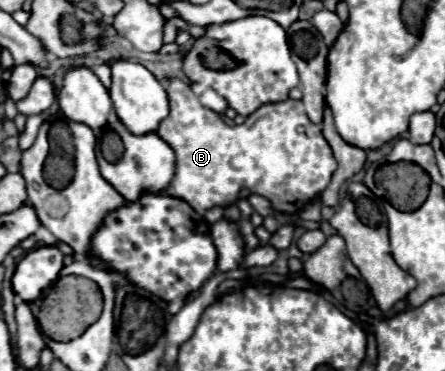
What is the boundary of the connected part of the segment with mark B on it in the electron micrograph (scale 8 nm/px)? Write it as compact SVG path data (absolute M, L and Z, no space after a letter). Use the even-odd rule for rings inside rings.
M171 77L165 89L169 95L171 113L159 125L157 133L177 155L175 177L165 193L169 193L169 197L187 201L199 215L215 205L233 205L243 187L247 187L251 193L267 197L275 211L297 215L329 185L331 175L337 169L337 161L322 135L322 126L315 125L309 119L303 109L303 101L287 99L281 103L261 105L255 115L245 119L245 123L233 127L225 125L223 141L223 123L215 125L215 119L221 117L201 105L189 83ZM231 145L239 153L231 153ZM227 155L241 155L237 157L241 159L241 165L229 163L227 159L231 157Z

